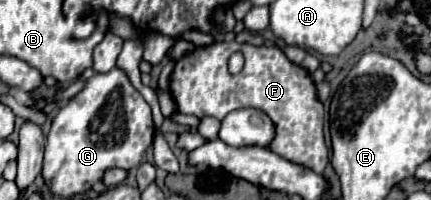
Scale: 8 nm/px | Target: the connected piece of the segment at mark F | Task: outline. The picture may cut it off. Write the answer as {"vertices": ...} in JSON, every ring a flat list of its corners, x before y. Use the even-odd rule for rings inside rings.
{"vertices":[[235,40,195,48,191,54,175,62,175,70,171,74,171,94,183,114,193,114,197,118,215,116,221,120,237,108,263,110,275,126,275,138,271,142,271,150,275,154,313,168,315,172,323,172,327,166,329,156,323,140,325,110,317,98,315,82,305,68,289,62,279,48,257,48],[237,50,243,52,245,66,239,74,231,74,227,70,227,60]]}

